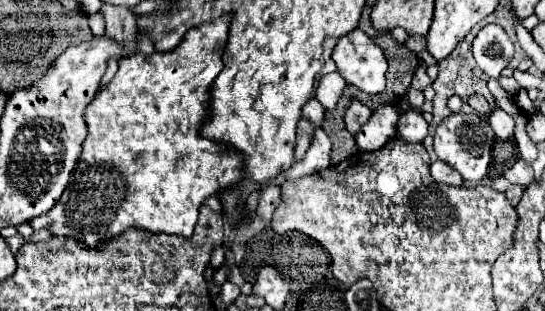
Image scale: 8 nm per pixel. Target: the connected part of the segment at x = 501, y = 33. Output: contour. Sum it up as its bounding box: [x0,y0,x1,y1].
[473,24,520,95]

